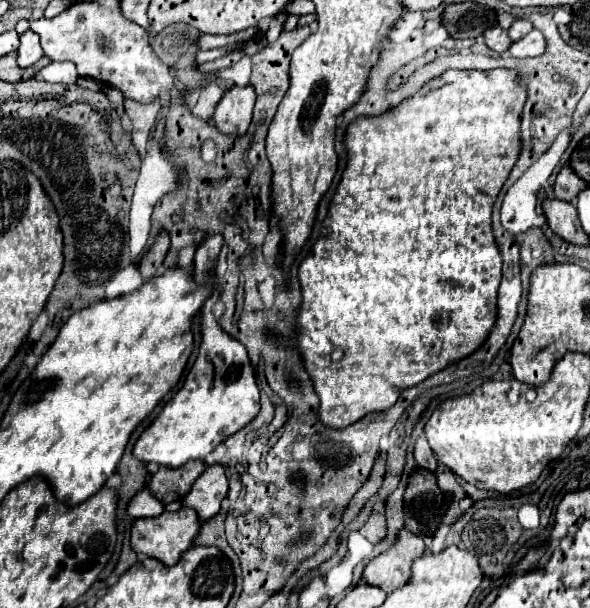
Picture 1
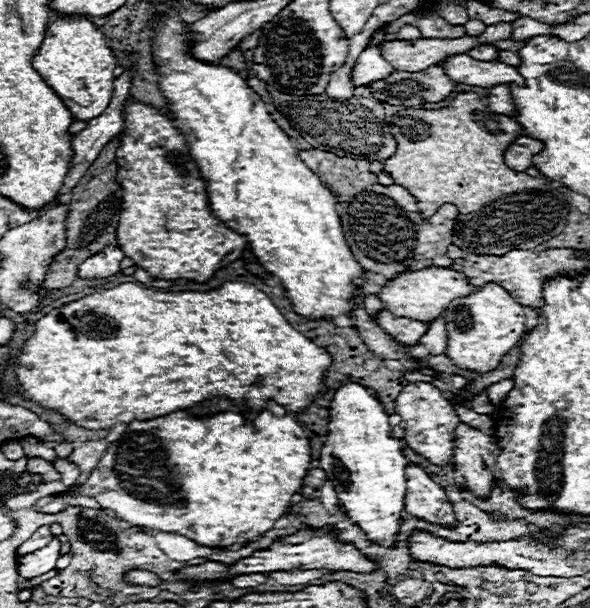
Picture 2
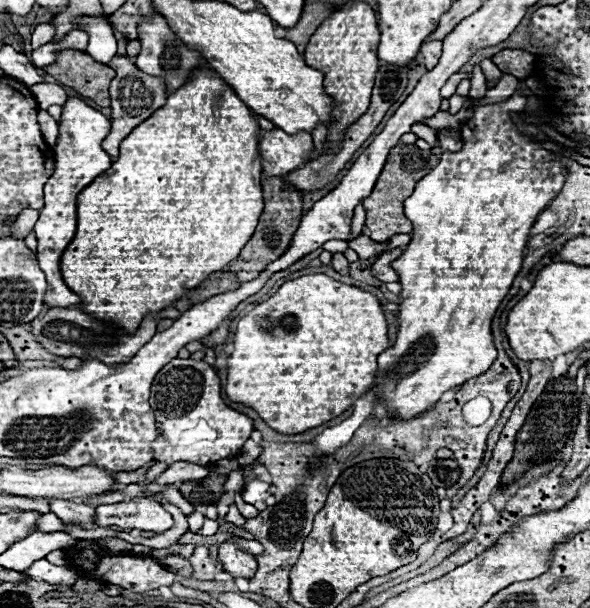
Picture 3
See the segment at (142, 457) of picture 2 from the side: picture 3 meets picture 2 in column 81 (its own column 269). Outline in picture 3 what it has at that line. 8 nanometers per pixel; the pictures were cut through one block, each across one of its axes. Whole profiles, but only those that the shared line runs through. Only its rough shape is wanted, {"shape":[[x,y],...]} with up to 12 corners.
{"shape":[[254,480],[242,490],[244,502],[266,508],[270,484]]}

